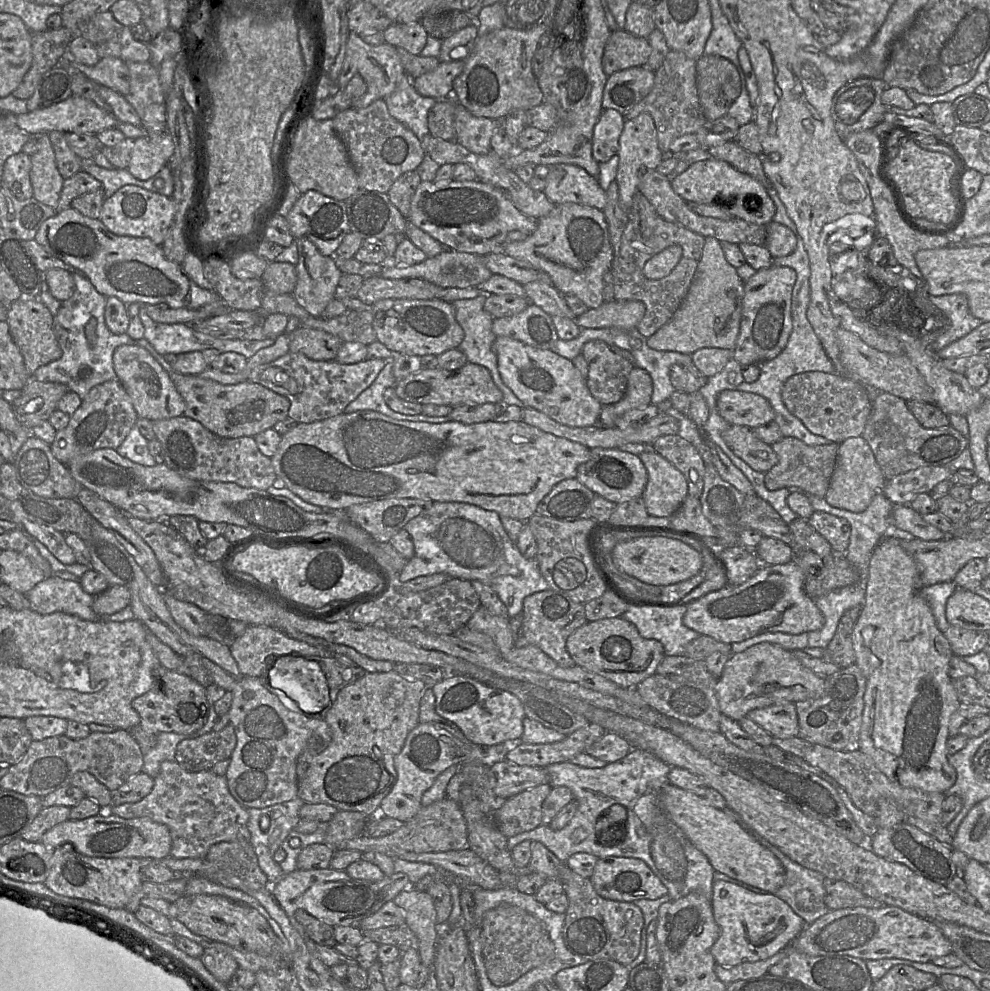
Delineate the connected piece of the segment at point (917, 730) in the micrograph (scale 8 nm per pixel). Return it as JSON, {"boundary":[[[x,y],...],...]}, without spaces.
{"boundary":[[[893,536],[882,539],[873,549],[868,567],[868,579],[862,607],[853,628],[852,643],[855,652],[855,664],[866,678],[866,690],[864,693],[864,709],[859,736],[859,750],[868,755],[874,761],[876,767],[890,780],[897,782],[905,788],[914,788],[923,792],[946,793],[957,779],[955,769],[948,762],[947,741],[949,739],[949,722],[957,711],[961,702],[958,699],[952,679],[948,674],[948,665],[953,656],[950,644],[944,634],[938,629],[931,608],[920,595],[923,587],[916,563],[902,548],[900,540]]]}

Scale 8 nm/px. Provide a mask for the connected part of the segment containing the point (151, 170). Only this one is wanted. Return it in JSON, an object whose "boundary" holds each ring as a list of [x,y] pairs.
{"boundary":[[[169,133],[158,138],[148,136],[134,140],[128,171],[139,180],[148,180],[166,166],[175,152],[175,144]]]}

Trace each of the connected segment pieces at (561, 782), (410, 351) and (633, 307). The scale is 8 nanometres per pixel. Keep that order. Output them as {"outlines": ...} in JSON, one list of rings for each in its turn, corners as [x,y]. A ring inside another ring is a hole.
{"outlines":[[[[631,749],[622,759],[607,764],[602,768],[585,768],[572,762],[560,762],[546,767],[548,784],[553,788],[566,786],[573,793],[577,802],[577,811],[570,822],[560,830],[553,830],[549,825],[539,825],[537,828],[522,832],[508,838],[507,847],[510,851],[519,843],[529,840],[542,843],[560,861],[565,862],[576,853],[589,853],[597,858],[627,857],[643,860],[654,874],[667,887],[668,894],[656,899],[641,899],[635,901],[644,916],[641,932],[641,946],[638,956],[627,965],[628,970],[641,964],[646,959],[647,930],[651,921],[658,917],[662,904],[680,899],[690,893],[699,893],[711,900],[714,881],[714,868],[708,858],[697,849],[686,837],[684,832],[669,818],[659,804],[659,796],[668,783],[668,774],[671,767],[650,752],[641,749]],[[615,804],[625,807],[627,819],[618,824],[618,828],[610,831],[616,839],[610,845],[597,840],[596,822],[602,818],[607,810]],[[626,825],[624,831],[619,826]],[[582,828],[587,837],[580,843],[574,844],[571,840],[574,830]],[[622,832],[624,837],[619,841]]],[[[382,299],[372,306],[372,314],[377,340],[394,354],[438,356],[458,348],[464,340],[453,303],[441,299]]],[[[613,300],[587,310],[577,316],[575,321],[582,329],[613,327],[629,330],[636,328],[645,310],[644,303],[638,300]]]]}

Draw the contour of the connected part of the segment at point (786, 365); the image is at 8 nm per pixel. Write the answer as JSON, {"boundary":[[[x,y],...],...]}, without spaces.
{"boundary":[[[770,181],[766,186],[766,190],[776,208],[772,221],[780,223],[789,228],[796,235],[797,238],[795,250],[791,254],[784,257],[772,259],[772,265],[790,267],[796,272],[796,281],[793,286],[791,297],[792,332],[785,348],[781,351],[781,353],[778,354],[775,358],[769,361],[765,361],[760,365],[759,378],[752,383],[743,381],[743,383],[737,386],[737,390],[755,393],[766,398],[775,412],[774,421],[777,422],[777,424],[779,425],[784,437],[797,438],[810,446],[826,445],[832,442],[822,436],[811,433],[796,416],[788,411],[782,400],[782,387],[789,377],[795,374],[810,371],[833,373],[835,372],[835,366],[827,357],[819,339],[814,332],[812,325],[807,319],[806,313],[810,303],[809,283],[811,271],[808,254],[805,250],[803,240],[797,232],[796,225],[788,216],[786,208],[780,200],[775,187]]]}

